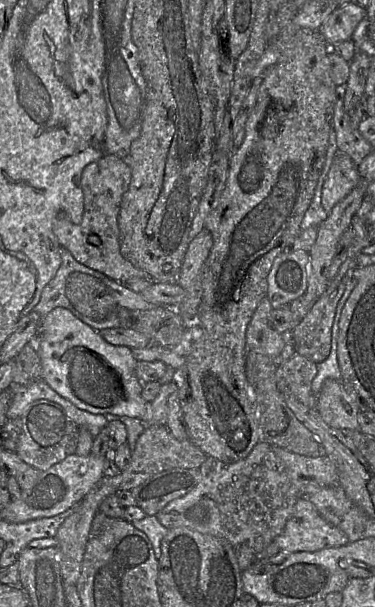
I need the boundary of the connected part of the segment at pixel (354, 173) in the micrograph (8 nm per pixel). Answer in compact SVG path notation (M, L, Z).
M337 151L323 184L321 203L327 213L358 184L358 165L344 152Z

